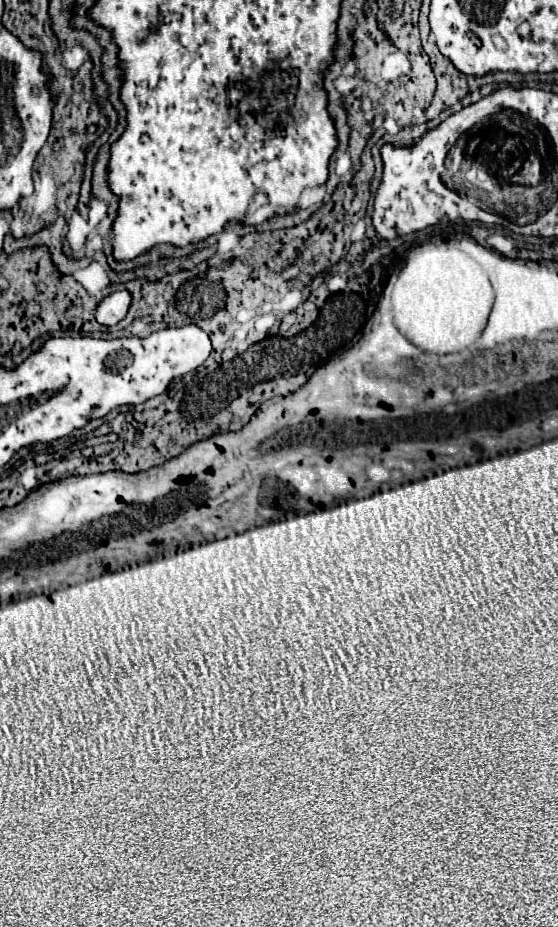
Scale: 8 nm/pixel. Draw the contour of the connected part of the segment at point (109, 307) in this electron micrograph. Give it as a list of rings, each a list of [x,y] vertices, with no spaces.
[[[117,291],[117,293],[109,295],[109,297],[105,297],[99,303],[99,307],[97,307],[97,321],[101,325],[115,325],[115,323],[119,323],[127,315],[129,301],[131,301],[129,291]]]

